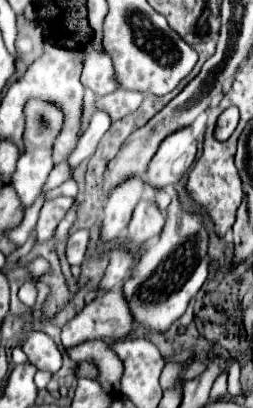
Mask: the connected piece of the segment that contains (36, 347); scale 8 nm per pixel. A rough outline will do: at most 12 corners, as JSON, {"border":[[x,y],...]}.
{"border":[[26,332],[22,350],[38,370],[58,372],[62,354],[44,332]]}

